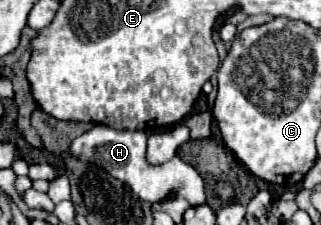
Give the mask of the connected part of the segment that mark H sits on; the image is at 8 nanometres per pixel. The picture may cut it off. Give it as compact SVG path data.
M94 125L90 131L72 139L66 153L70 157L80 159L80 161L94 163L100 169L108 171L114 179L128 183L132 187L132 191L142 201L154 203L154 201L164 201L164 199L172 197L172 199L186 199L192 207L204 205L204 201L206 201L202 177L198 175L198 171L194 167L186 165L180 157L174 157L158 167L146 163L146 159L144 159L146 133L144 131L116 131L116 129L110 129L106 125Z

